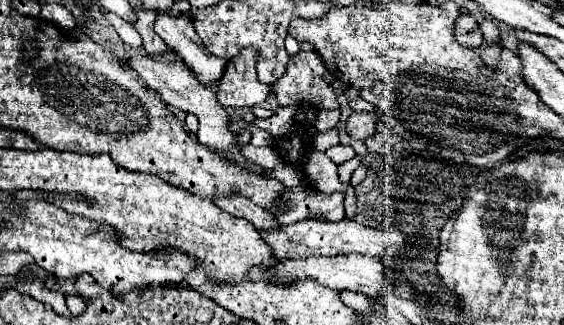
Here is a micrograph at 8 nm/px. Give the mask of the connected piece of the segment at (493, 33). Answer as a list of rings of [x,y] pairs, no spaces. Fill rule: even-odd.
[[[486,19],[480,25],[484,40],[488,42],[501,42],[500,32],[491,19]]]

